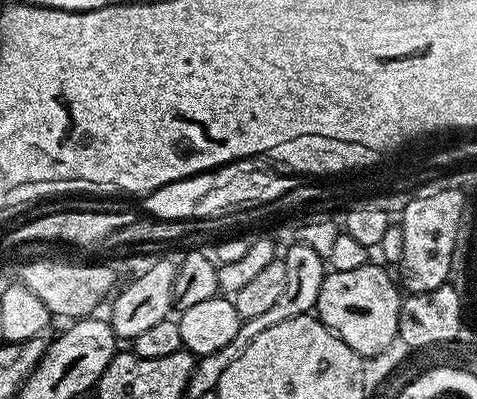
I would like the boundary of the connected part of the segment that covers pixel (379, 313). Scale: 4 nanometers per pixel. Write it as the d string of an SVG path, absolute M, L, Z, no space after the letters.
M375 263L358 266L358 270L329 271L322 282L322 290L318 290L314 309L315 315L330 331L340 336L350 350L365 358L386 351L392 343L395 345L400 330L401 289L393 273L391 276L387 267Z

